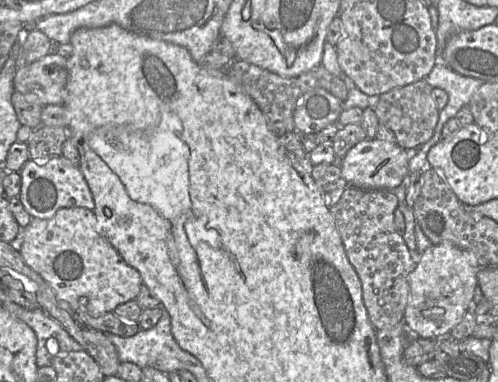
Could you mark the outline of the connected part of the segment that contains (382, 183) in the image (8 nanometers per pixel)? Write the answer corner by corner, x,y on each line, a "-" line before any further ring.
365,138
354,145
342,158
341,172
349,185
363,189
392,190
409,174
407,152
396,142

